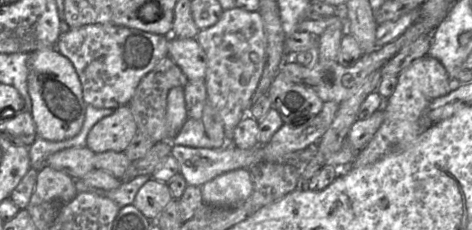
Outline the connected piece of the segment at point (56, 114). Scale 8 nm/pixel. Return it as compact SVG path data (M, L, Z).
M56 47L44 48L29 54L28 92L38 137L59 142L76 136L84 123L86 103L83 100L82 85L78 74L65 56Z

